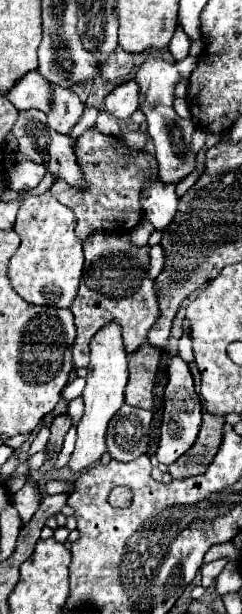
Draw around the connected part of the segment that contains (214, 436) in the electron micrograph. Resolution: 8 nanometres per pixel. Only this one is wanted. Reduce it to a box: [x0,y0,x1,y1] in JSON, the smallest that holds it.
[168,414,222,478]

